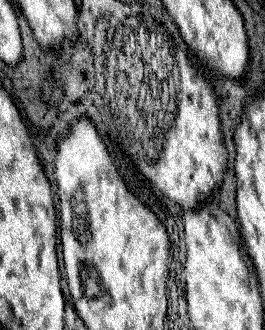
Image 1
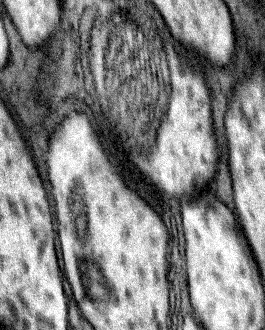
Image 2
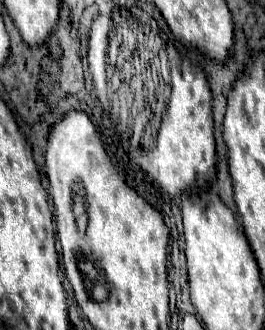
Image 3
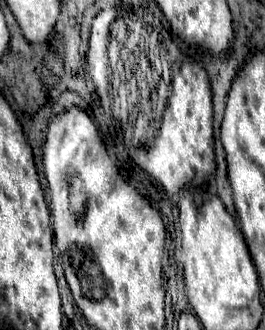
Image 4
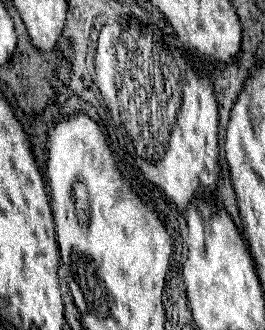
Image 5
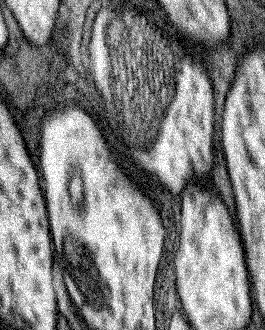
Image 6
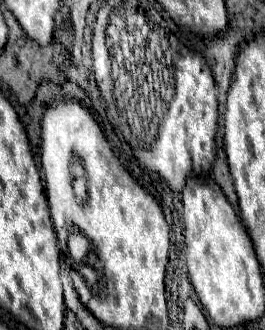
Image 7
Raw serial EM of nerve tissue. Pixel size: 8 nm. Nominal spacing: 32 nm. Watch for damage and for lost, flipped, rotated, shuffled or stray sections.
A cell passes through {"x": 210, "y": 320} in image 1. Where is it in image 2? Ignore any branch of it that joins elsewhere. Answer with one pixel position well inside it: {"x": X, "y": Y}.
{"x": 225, "y": 288}

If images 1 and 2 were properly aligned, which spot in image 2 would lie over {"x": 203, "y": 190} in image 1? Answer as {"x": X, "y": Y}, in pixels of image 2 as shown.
{"x": 198, "y": 182}

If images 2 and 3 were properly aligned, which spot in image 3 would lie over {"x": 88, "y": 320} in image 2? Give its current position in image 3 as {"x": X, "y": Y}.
{"x": 88, "y": 320}

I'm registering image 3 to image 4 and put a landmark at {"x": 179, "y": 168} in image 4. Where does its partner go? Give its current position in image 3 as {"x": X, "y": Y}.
{"x": 181, "y": 168}

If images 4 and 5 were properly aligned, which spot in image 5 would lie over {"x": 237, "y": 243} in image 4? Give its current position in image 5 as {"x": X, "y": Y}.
{"x": 243, "y": 262}

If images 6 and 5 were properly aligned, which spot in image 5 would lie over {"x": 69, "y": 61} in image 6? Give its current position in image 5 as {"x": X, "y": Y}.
{"x": 76, "y": 68}

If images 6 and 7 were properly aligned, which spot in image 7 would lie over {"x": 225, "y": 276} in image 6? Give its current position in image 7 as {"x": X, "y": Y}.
{"x": 236, "y": 268}

